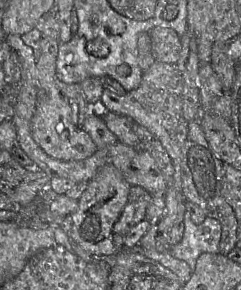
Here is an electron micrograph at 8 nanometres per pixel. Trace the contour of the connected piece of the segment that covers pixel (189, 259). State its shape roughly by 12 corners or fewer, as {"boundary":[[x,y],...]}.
{"boundary":[[185,212],[181,240],[169,254],[191,272],[202,253],[218,253],[221,225],[206,217],[195,224]]}

